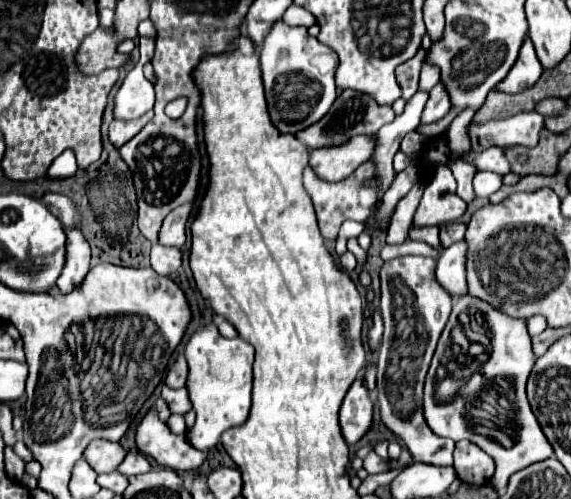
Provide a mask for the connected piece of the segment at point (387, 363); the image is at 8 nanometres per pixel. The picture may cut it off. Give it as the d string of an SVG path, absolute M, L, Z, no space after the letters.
M400 256L384 262L380 270L380 312L384 336L378 350L378 404L382 422L398 434L412 452L414 462L452 464L454 442L436 436L424 420L422 390L438 338L450 316L452 296L436 280L436 260L424 256Z

